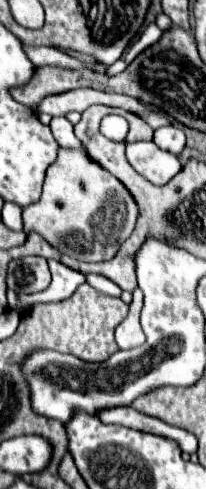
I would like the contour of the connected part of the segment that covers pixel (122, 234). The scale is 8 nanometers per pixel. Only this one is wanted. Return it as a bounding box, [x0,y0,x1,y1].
[24,148,138,262]

